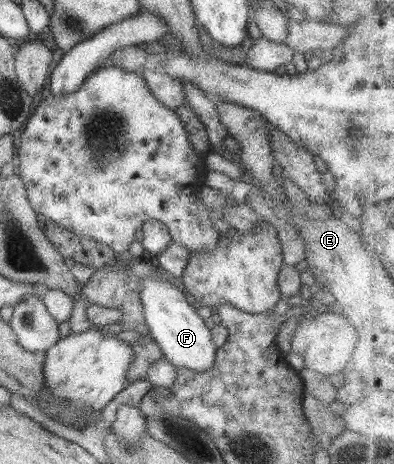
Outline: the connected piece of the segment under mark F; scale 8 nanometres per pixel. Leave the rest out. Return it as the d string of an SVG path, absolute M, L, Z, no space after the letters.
M163 277L140 278L140 303L144 309L144 323L150 331L154 343L162 357L175 369L184 367L194 373L201 373L212 366L216 347L212 343L211 330L204 326L204 322L196 310L168 280Z

